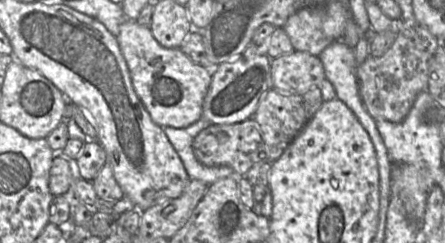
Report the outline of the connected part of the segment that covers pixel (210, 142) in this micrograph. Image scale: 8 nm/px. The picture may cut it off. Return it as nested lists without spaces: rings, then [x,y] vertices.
[[[252,118],[234,124],[211,124],[194,138],[192,148],[196,159],[203,165],[227,166],[238,176],[244,176],[252,166],[268,160],[261,130]]]

